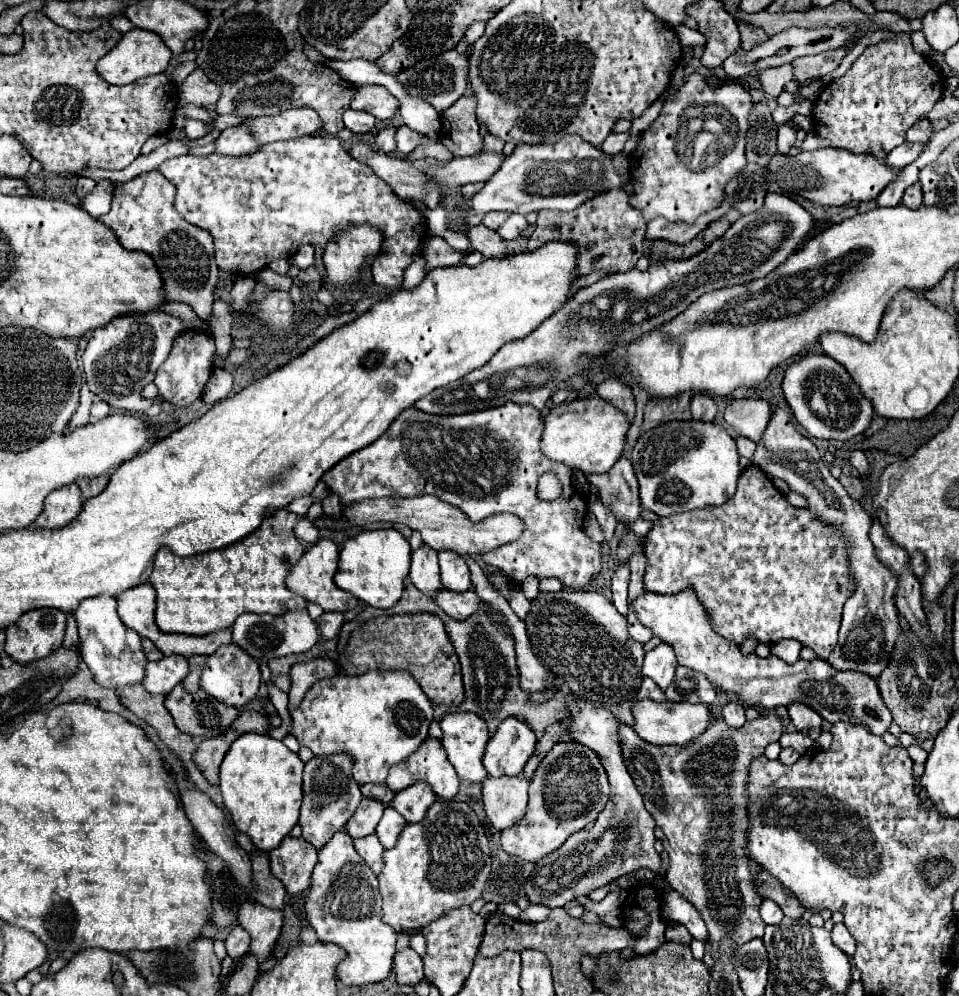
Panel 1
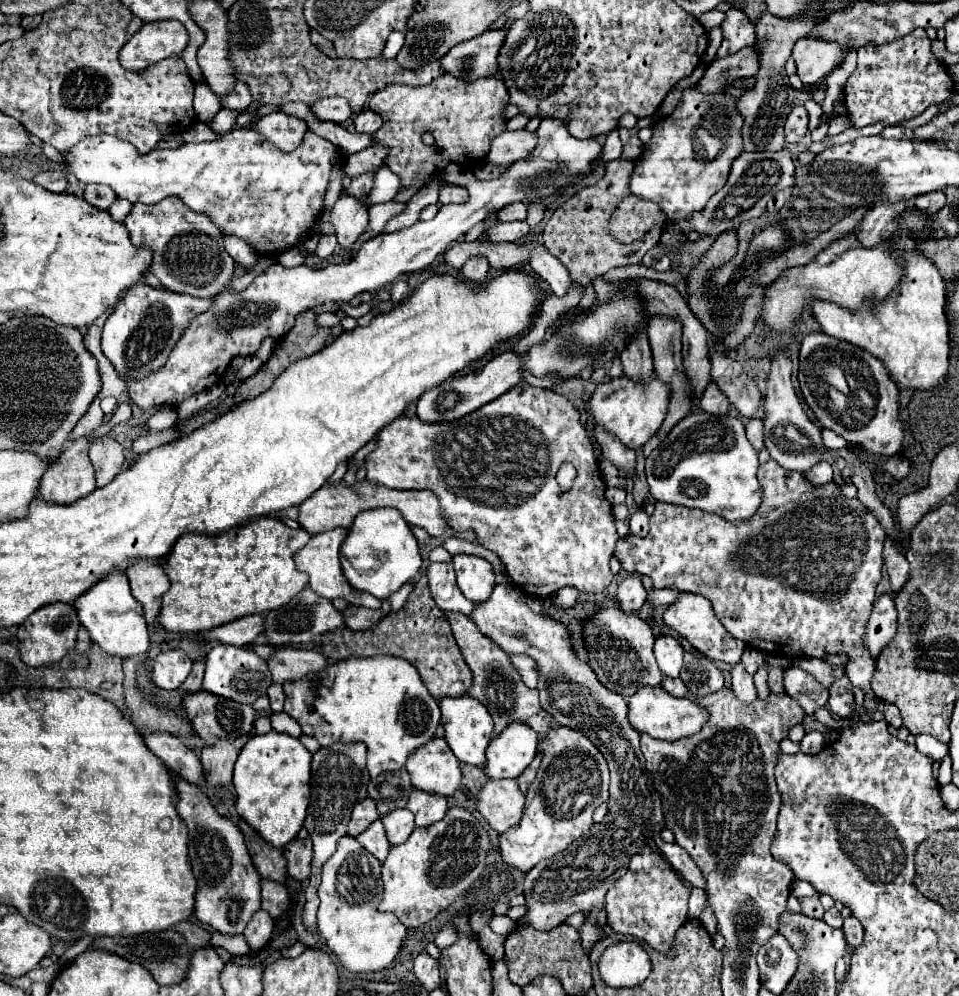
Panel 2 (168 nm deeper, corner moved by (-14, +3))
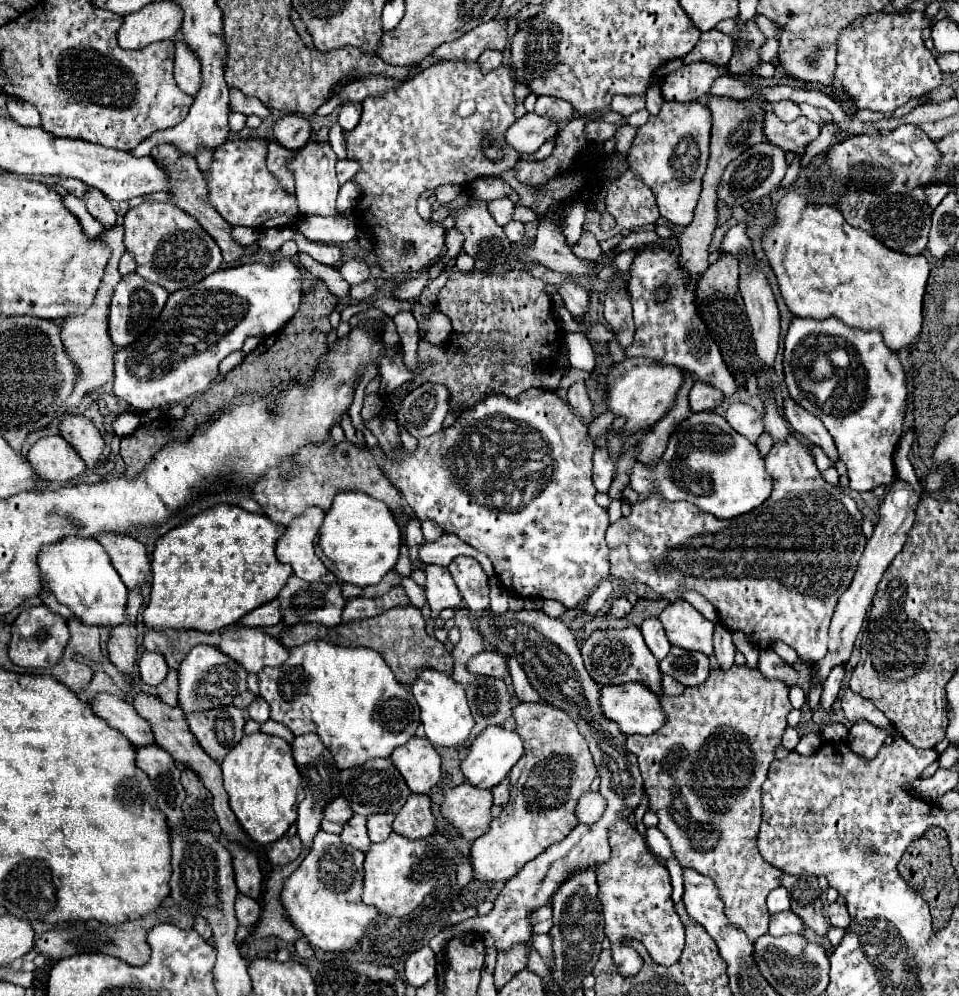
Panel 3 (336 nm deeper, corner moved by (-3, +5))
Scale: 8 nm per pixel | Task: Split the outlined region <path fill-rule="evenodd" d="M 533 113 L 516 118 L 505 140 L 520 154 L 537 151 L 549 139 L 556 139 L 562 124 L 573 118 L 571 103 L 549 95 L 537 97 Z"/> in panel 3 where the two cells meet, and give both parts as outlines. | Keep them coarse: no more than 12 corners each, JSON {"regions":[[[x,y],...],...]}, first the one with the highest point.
{"regions":[[[538,96],[534,113],[561,125],[573,118],[571,103]],[[527,113],[505,140],[520,154],[534,153],[560,126],[552,117]]]}

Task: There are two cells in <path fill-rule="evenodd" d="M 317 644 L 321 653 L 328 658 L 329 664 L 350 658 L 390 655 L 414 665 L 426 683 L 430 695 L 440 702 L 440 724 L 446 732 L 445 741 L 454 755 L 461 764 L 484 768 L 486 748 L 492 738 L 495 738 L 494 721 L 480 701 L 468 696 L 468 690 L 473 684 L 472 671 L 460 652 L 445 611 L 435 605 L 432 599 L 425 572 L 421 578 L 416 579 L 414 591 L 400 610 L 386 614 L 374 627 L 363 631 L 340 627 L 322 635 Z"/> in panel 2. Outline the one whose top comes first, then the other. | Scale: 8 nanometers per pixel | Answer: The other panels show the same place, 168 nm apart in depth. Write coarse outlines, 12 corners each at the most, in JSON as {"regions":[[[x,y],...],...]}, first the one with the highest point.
{"regions":[[[427,574],[370,629],[317,644],[329,664],[390,655],[437,700],[473,684]],[[468,694],[439,699],[445,741],[461,764],[486,765],[488,709]]]}

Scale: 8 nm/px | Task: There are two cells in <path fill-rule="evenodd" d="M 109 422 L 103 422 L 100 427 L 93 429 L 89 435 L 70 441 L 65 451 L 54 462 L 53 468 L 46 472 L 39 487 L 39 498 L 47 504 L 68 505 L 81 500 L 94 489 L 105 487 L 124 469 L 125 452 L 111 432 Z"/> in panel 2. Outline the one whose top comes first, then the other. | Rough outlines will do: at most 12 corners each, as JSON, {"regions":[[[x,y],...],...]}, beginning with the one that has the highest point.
{"regions":[[[109,422],[70,441],[46,472],[39,498],[68,505],[97,488],[91,442]],[[112,435],[91,442],[97,488],[125,467],[124,449]]]}

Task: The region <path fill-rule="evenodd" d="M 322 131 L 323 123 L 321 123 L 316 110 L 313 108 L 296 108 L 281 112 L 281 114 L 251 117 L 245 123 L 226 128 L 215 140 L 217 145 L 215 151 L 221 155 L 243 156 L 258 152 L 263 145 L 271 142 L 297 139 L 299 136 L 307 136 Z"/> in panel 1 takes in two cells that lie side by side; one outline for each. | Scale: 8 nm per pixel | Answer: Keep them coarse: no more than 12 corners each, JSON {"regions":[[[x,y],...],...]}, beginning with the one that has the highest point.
{"regions":[[[313,108],[251,117],[263,145],[323,131]],[[245,123],[226,128],[215,140],[221,155],[243,156],[263,144]]]}

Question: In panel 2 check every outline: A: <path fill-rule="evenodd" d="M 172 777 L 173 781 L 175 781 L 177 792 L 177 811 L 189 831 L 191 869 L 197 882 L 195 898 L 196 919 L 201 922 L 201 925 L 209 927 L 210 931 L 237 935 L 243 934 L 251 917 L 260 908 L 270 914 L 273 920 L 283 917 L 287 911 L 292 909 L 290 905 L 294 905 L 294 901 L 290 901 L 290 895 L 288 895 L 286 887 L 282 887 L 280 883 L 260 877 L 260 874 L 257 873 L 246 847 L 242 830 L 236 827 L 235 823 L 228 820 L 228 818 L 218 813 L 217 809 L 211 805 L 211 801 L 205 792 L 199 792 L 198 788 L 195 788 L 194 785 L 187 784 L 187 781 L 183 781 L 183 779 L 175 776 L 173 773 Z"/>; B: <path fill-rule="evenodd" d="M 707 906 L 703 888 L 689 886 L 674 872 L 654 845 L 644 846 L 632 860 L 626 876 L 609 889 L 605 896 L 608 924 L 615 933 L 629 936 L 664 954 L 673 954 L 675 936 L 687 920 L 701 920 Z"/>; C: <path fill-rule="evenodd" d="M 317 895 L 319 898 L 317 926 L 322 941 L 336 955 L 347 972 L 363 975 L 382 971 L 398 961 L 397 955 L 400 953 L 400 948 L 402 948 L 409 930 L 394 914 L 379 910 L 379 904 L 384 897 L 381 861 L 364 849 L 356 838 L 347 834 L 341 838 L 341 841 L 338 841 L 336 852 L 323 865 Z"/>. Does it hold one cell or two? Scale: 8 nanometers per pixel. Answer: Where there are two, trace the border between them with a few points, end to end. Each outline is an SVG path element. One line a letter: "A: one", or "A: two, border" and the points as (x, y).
A: two, border (263, 878), (260, 881), (261, 907)
B: two, border (690, 887), (686, 909), (689, 919)
C: one

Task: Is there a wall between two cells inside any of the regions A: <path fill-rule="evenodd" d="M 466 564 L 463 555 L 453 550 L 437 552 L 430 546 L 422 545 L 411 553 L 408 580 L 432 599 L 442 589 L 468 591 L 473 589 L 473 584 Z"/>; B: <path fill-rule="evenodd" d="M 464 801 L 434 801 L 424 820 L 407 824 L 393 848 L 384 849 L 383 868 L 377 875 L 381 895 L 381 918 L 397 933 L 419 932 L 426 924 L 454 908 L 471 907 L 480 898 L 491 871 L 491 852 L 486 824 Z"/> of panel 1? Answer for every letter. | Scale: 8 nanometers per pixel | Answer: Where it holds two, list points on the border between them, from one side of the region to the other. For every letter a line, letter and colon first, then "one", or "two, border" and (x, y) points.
A: two, border (438, 552), (438, 572), (443, 588)
B: one

